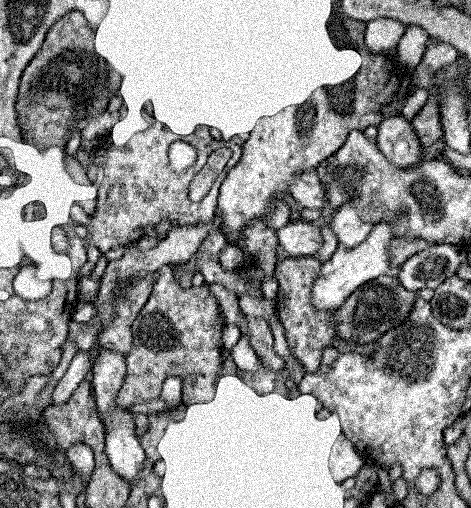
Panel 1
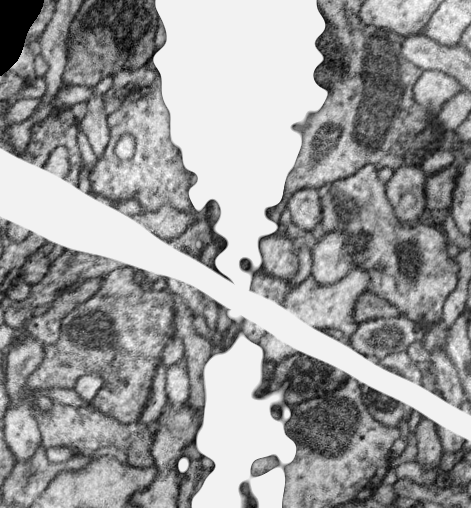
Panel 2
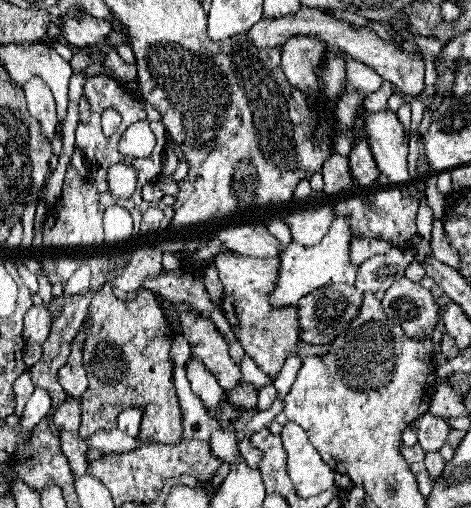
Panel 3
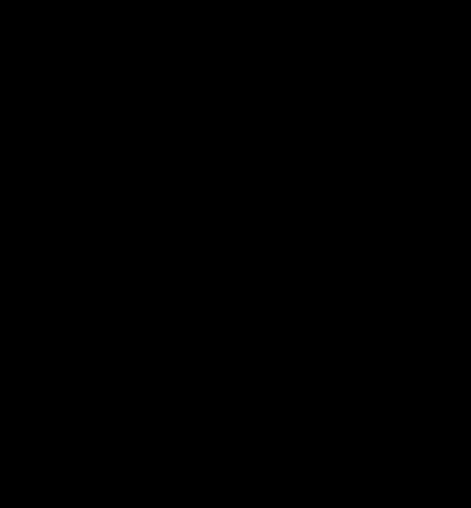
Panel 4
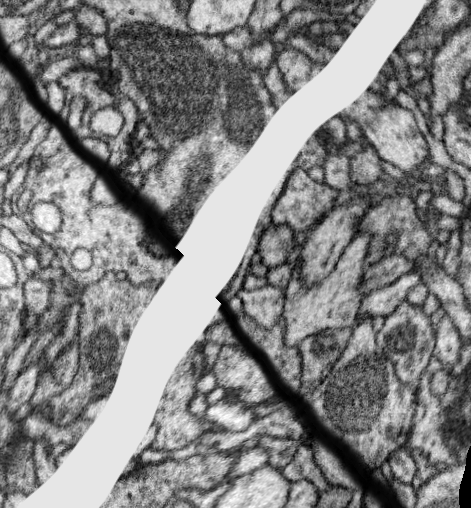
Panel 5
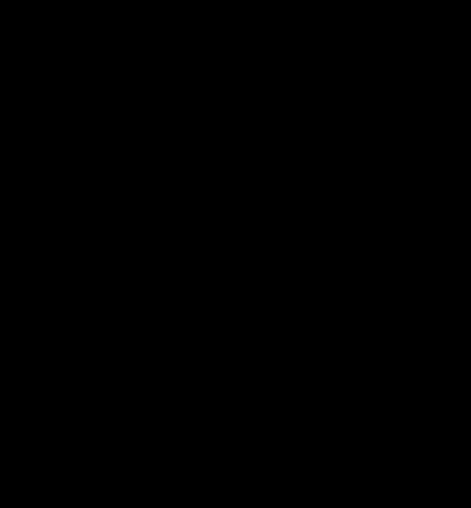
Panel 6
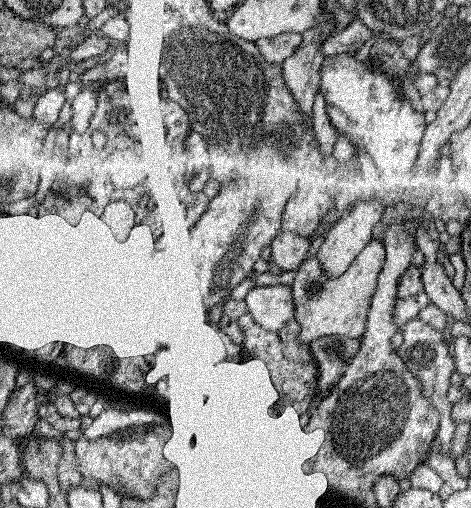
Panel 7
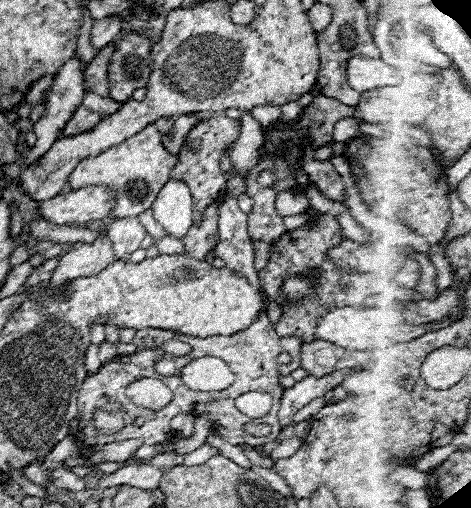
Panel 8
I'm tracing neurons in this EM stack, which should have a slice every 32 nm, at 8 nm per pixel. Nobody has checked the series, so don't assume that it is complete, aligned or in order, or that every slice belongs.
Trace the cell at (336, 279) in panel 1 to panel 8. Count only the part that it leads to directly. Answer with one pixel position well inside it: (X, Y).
(142, 168)

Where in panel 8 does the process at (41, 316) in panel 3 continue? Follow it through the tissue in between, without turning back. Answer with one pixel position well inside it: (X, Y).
(354, 383)

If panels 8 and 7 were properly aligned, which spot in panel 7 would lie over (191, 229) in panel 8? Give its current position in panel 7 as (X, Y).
(244, 310)

